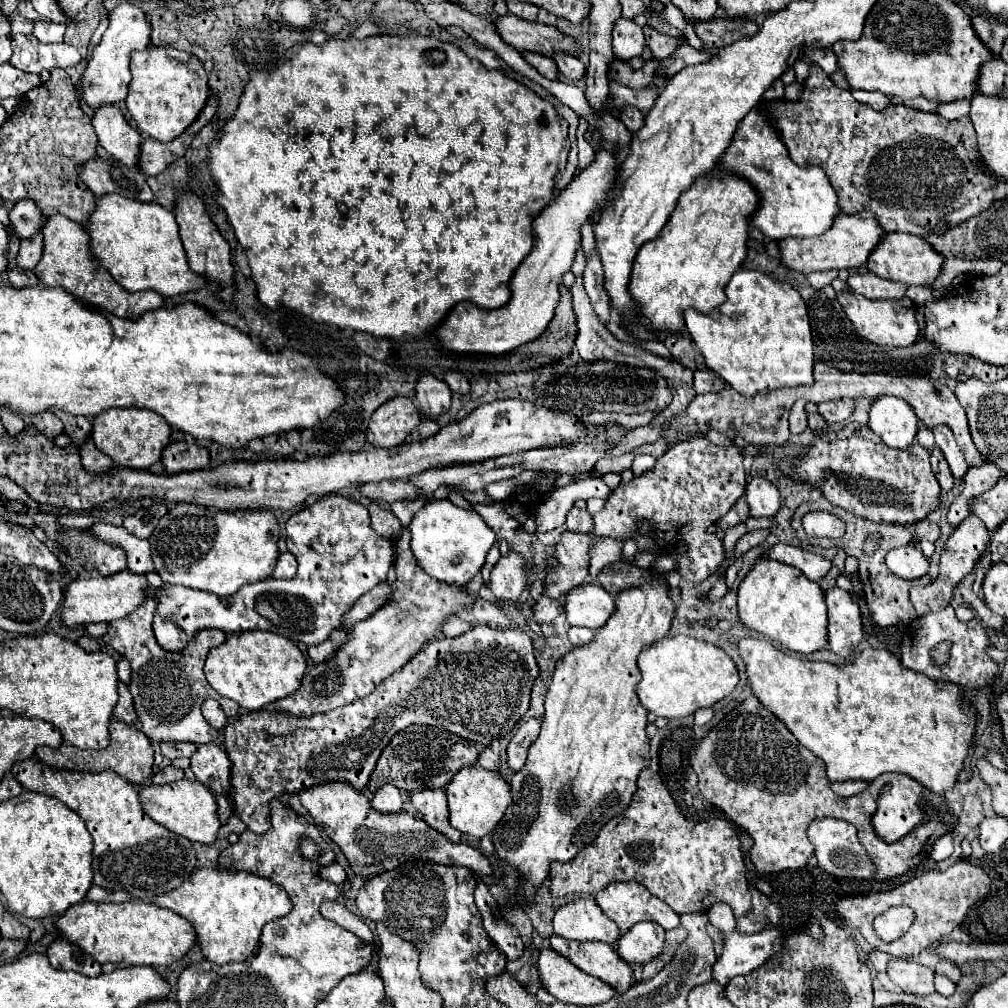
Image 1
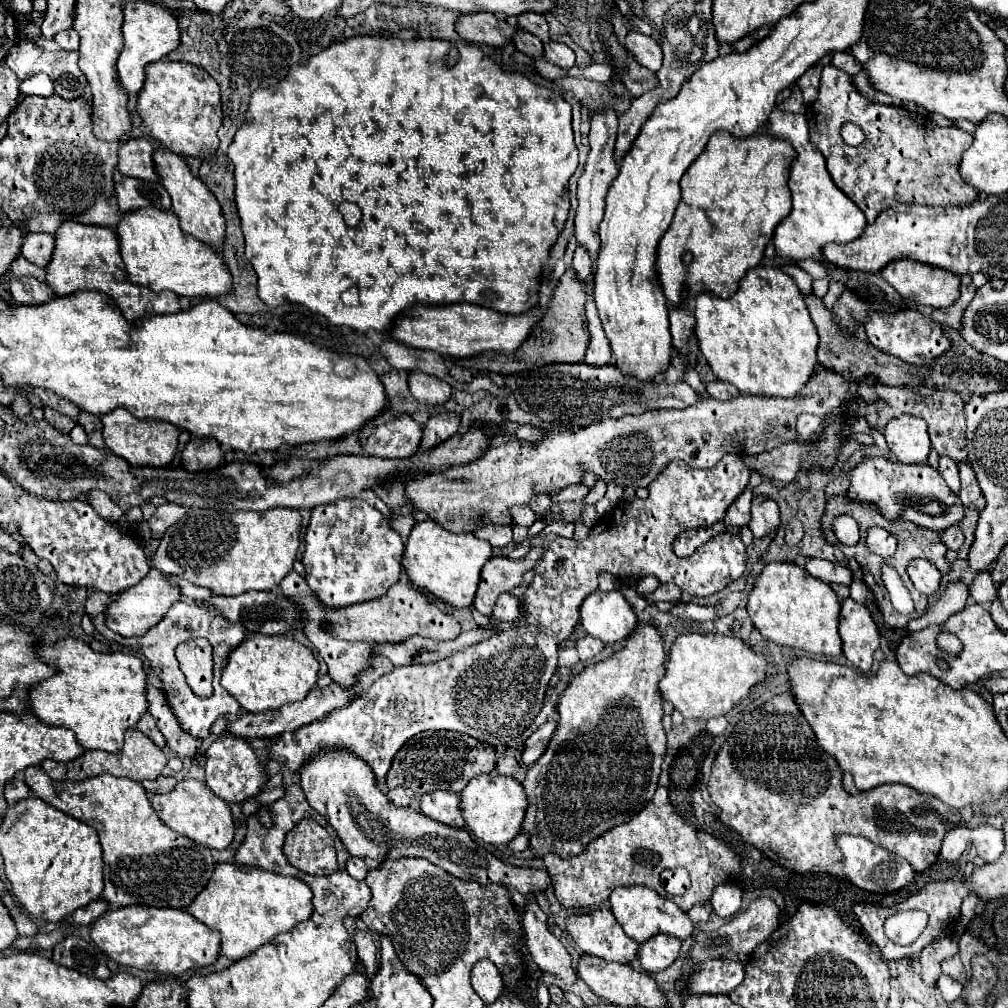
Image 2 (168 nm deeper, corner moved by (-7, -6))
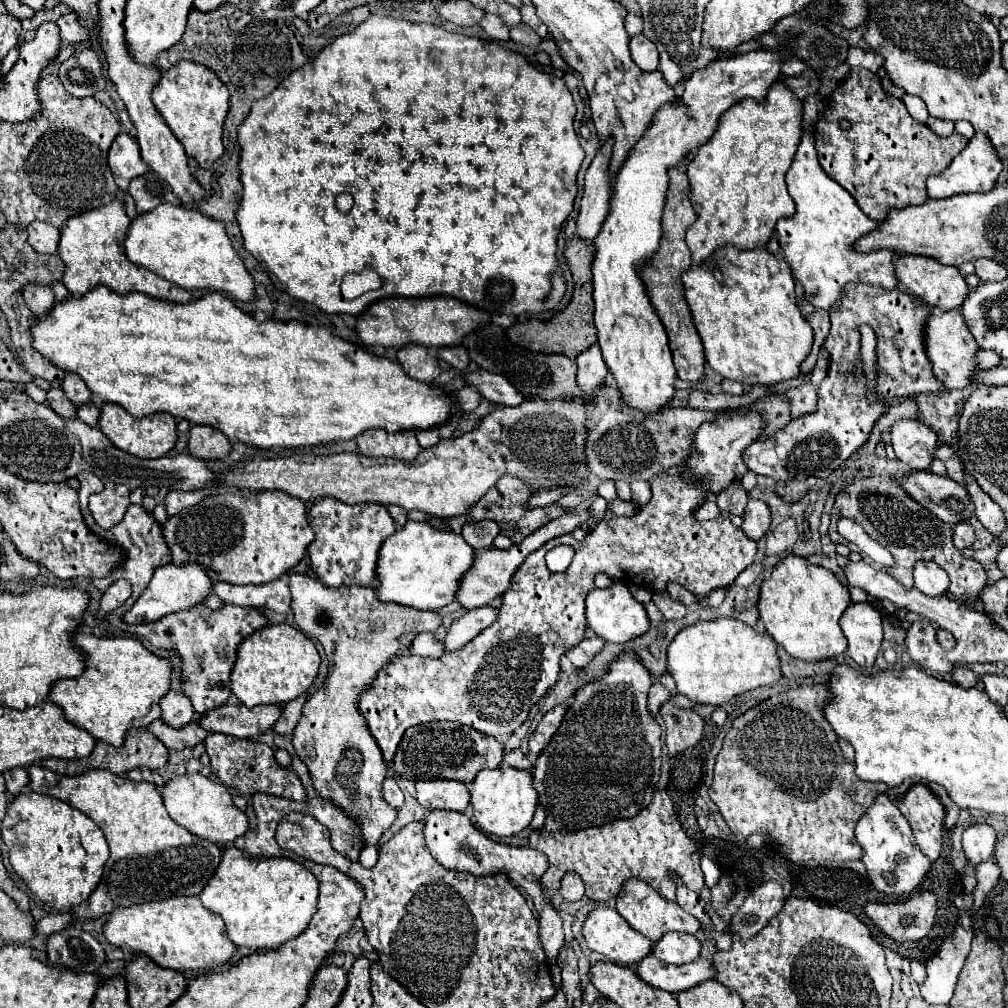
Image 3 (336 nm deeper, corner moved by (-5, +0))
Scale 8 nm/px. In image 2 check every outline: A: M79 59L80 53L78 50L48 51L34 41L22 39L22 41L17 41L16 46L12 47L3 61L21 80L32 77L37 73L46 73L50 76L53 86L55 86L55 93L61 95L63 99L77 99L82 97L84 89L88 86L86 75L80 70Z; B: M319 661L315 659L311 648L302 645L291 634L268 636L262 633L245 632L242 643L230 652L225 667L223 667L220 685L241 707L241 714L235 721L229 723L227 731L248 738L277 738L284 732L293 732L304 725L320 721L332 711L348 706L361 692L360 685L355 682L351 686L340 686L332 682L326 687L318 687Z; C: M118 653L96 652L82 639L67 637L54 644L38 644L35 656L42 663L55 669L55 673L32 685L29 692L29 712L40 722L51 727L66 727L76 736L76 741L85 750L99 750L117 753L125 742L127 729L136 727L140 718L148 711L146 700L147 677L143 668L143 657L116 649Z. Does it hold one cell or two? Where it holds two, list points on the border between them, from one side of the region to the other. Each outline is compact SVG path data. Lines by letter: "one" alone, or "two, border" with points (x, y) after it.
A: one
B: two, border (316, 685), (302, 700), (289, 702), (278, 708), (263, 712), (242, 711)
C: one

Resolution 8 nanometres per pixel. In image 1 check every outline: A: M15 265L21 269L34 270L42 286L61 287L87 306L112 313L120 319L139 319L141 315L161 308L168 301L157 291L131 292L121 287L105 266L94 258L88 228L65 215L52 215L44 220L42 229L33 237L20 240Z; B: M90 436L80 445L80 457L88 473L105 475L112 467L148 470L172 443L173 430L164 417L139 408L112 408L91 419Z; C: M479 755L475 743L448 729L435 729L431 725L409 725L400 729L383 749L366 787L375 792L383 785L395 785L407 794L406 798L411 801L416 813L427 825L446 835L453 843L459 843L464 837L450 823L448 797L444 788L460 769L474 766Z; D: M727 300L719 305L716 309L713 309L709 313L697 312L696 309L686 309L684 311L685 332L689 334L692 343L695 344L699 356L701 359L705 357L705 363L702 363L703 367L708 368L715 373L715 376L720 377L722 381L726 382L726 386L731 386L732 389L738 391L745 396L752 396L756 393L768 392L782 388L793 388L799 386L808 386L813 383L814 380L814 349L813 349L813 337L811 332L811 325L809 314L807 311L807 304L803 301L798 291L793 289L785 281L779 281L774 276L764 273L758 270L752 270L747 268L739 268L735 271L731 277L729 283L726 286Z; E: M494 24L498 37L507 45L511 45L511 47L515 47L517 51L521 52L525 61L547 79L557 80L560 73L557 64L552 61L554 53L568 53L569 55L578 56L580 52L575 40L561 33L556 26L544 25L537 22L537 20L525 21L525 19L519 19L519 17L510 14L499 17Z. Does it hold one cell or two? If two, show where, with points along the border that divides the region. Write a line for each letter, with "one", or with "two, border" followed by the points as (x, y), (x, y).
A: two, border (40, 229), (43, 235), (43, 251), (34, 269)
B: two, border (90, 435), (92, 441), (110, 458), (114, 465)
C: two, border (443, 788), (420, 788), (413, 790), (407, 795)
D: one
E: two, border (522, 53), (531, 50), (551, 57)

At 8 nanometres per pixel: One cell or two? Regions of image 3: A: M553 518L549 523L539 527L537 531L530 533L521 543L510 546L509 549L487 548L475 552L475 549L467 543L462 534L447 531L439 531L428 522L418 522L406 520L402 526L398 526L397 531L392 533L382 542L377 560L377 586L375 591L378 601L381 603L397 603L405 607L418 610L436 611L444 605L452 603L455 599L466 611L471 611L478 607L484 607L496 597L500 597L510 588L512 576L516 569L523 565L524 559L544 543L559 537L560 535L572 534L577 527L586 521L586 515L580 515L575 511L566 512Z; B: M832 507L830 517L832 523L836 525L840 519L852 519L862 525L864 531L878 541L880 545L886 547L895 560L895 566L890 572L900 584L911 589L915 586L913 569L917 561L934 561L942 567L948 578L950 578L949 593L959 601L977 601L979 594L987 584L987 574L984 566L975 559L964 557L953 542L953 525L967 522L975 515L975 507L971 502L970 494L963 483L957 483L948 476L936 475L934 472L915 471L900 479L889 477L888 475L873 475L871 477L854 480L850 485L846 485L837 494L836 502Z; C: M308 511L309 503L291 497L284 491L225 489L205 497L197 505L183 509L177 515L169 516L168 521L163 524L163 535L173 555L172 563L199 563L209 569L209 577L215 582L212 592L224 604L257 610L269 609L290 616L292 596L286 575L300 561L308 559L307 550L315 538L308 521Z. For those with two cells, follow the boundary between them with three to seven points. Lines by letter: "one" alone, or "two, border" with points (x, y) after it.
A: two, border (476, 553), (472, 563), (460, 578), (455, 598)
B: two, border (901, 480), (901, 486), (908, 495), (939, 519), (952, 526)
C: two, border (285, 577), (276, 578), (261, 584), (215, 582)

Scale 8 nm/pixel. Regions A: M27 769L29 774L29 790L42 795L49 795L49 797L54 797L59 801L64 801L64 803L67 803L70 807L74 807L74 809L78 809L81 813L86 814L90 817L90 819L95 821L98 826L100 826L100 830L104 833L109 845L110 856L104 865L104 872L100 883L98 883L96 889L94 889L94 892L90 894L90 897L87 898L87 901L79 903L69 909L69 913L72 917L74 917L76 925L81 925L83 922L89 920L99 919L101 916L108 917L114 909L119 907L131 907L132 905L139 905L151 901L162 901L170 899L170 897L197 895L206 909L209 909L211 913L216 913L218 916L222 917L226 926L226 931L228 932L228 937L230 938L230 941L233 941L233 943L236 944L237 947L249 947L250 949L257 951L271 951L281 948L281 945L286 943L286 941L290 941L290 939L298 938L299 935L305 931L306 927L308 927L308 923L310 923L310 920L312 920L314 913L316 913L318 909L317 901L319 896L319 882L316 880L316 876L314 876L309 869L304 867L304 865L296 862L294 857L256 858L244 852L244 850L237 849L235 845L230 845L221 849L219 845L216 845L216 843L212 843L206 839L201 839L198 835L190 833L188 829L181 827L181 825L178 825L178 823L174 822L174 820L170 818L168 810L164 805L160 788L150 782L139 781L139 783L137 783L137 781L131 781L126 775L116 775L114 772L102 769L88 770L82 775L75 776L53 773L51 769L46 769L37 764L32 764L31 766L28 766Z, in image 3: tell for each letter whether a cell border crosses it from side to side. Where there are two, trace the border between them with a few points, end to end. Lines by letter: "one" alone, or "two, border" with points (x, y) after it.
A: two, border (222, 849), (220, 860), (214, 872), (198, 893), (199, 895)

